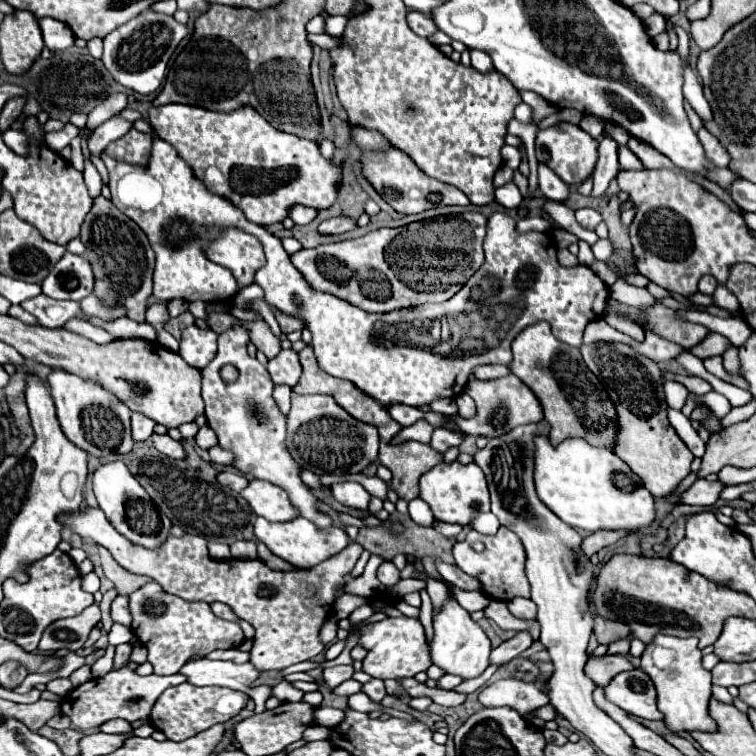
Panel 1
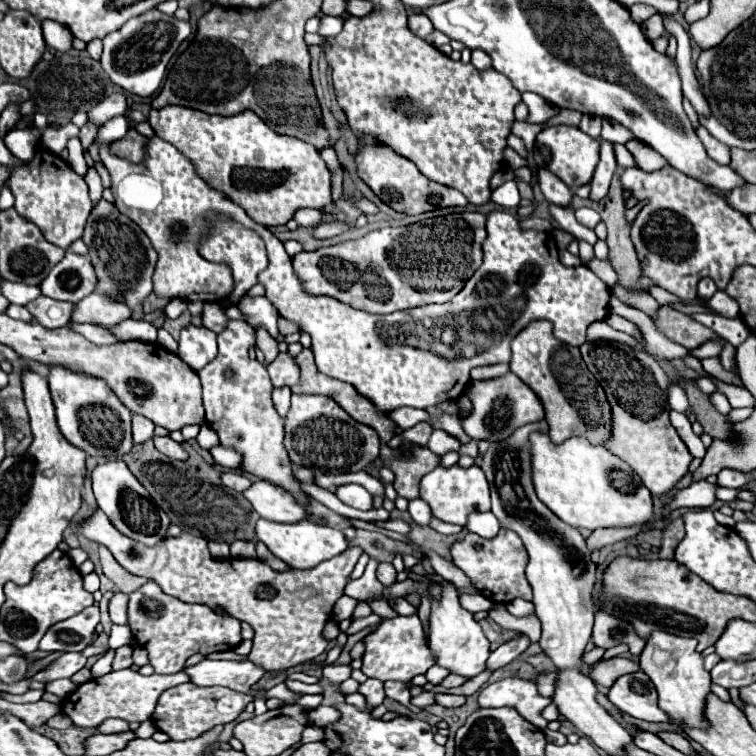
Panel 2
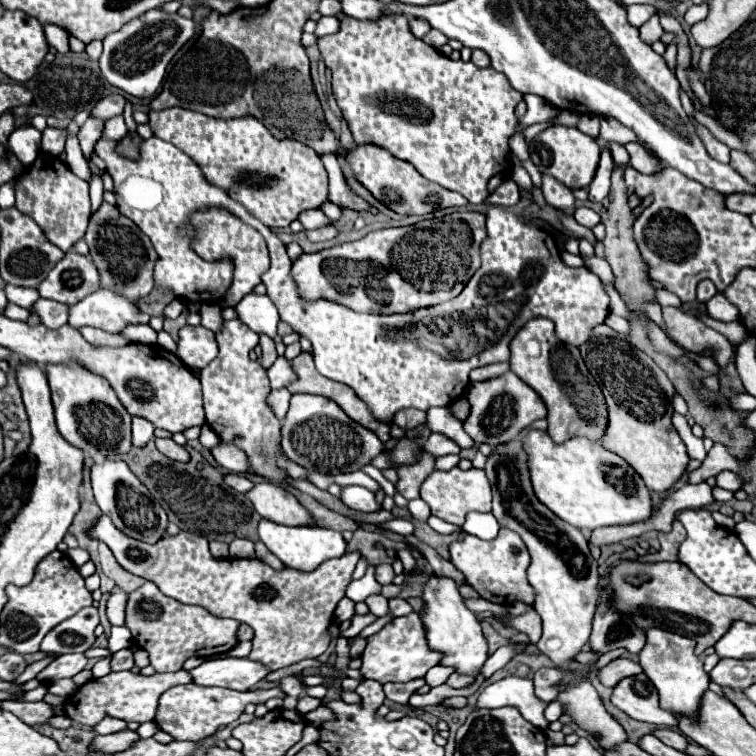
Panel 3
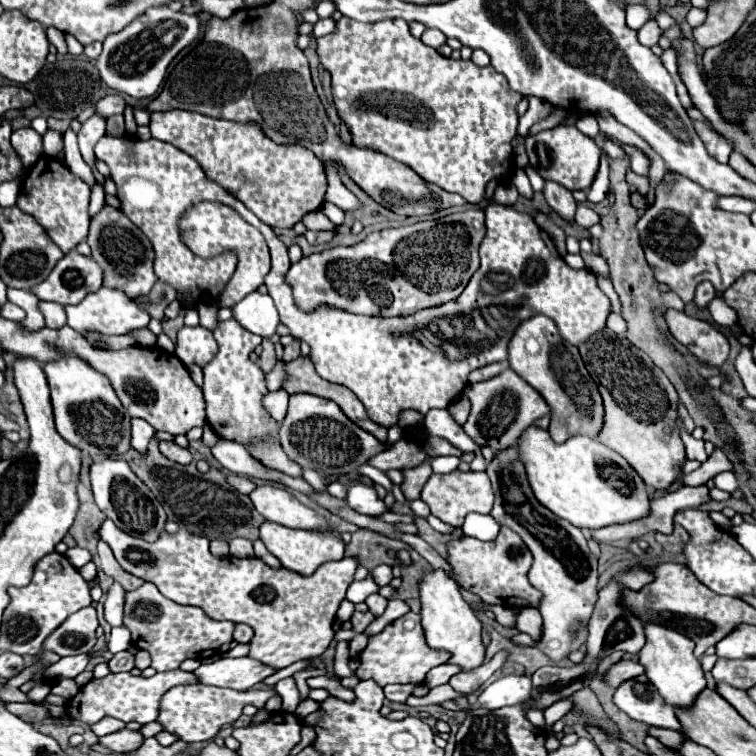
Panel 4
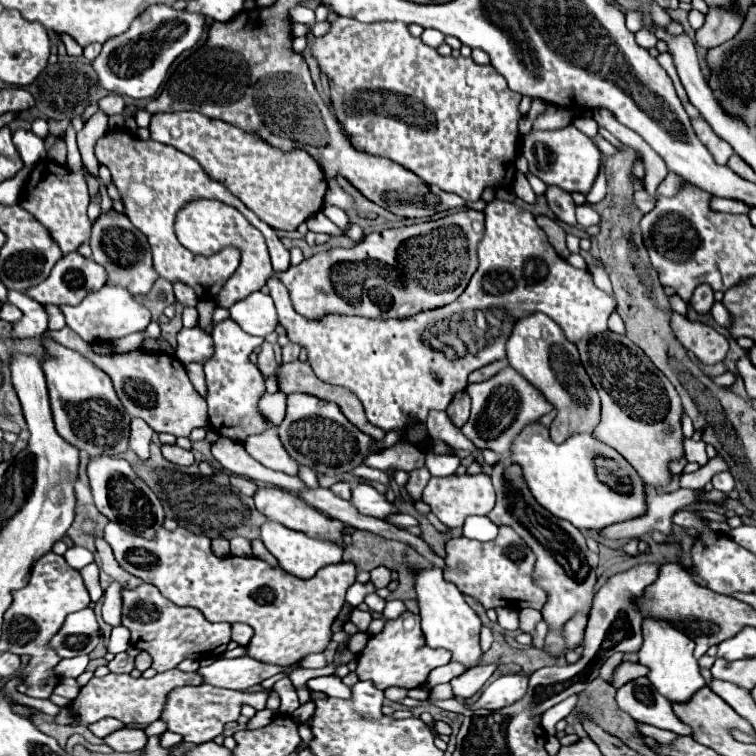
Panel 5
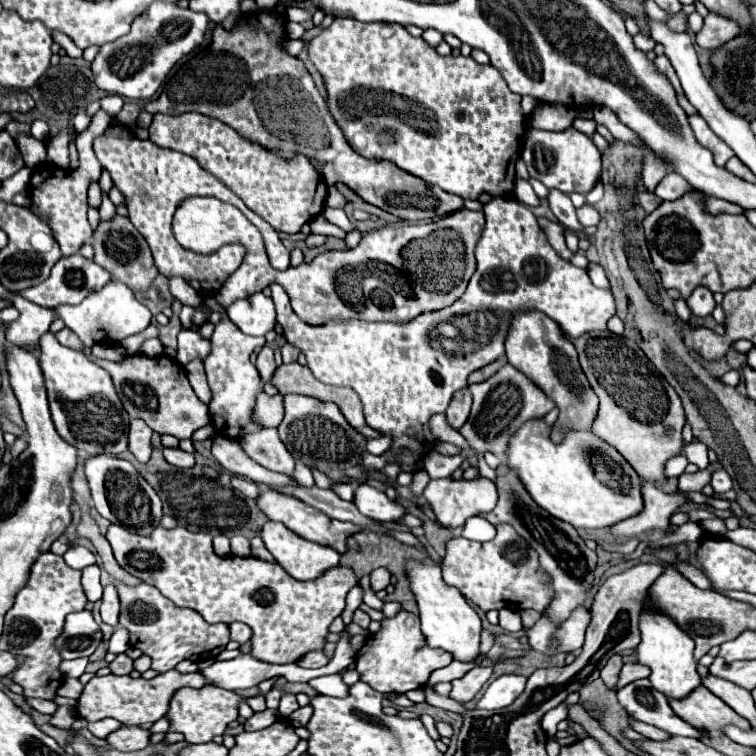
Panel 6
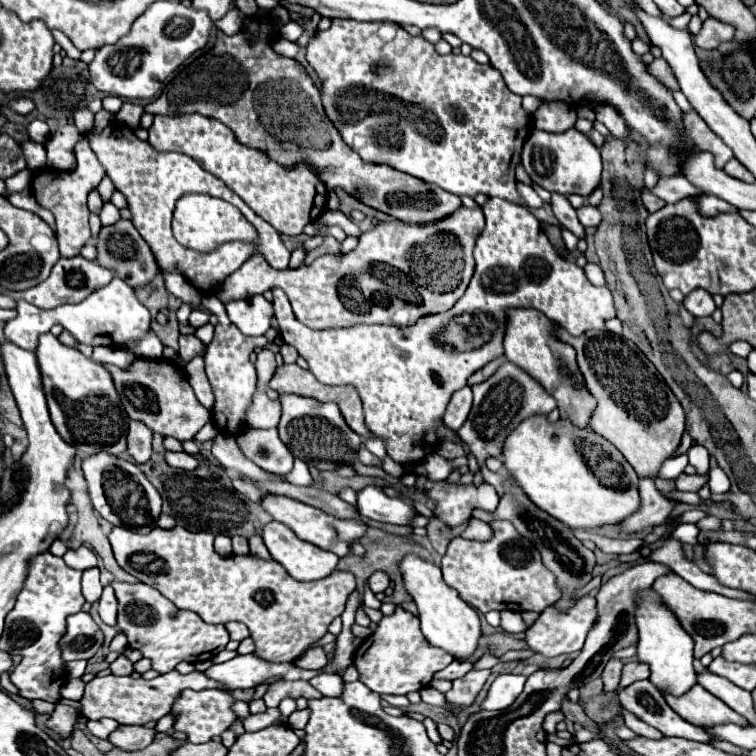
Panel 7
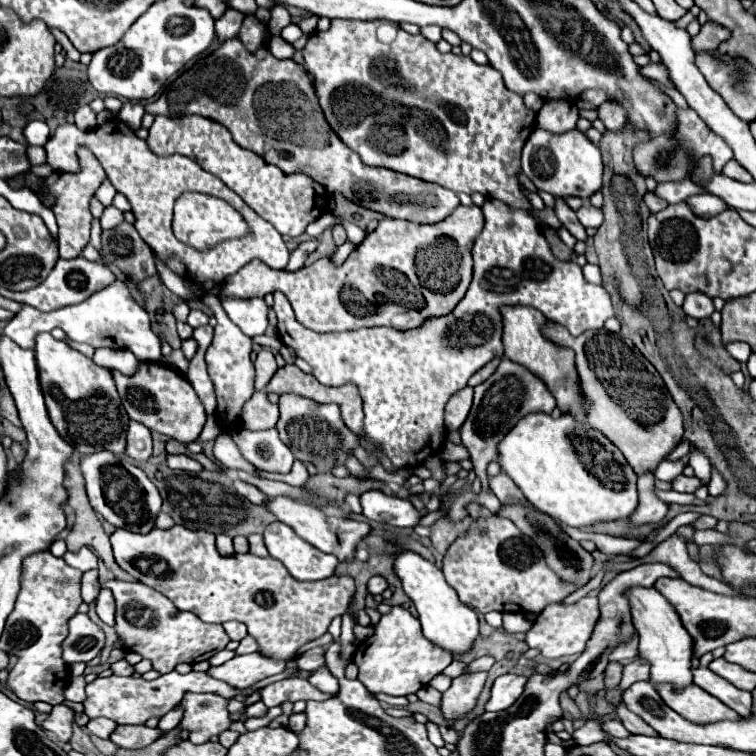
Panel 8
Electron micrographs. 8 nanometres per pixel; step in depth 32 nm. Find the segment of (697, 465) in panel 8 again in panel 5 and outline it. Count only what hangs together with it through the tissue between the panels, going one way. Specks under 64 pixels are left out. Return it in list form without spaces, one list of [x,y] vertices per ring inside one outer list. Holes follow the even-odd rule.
[[[684,438],[684,452],[686,452],[686,460],[690,462],[698,462],[700,466],[708,462],[708,454],[704,450],[704,442],[694,442],[692,438]]]

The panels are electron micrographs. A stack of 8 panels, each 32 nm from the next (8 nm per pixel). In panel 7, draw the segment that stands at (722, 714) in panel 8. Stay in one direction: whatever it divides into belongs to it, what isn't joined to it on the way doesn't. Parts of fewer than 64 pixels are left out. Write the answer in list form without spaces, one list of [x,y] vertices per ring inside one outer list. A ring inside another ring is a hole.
[[[696,686],[684,696],[664,694],[666,702],[672,706],[676,714],[680,714],[690,724],[698,724],[700,728],[716,726],[716,724],[748,724],[740,714],[736,714],[730,706],[726,706],[720,698],[706,692],[706,688]]]

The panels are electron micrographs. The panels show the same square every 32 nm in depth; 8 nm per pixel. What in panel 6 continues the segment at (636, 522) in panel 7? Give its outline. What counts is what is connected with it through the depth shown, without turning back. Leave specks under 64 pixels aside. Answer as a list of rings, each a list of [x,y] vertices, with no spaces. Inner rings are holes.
[[[650,482],[642,484],[642,494],[644,494],[644,510],[638,516],[632,516],[632,518],[622,520],[620,524],[614,524],[608,528],[614,538],[632,538],[632,536],[640,536],[648,530],[670,532],[670,516],[682,504],[690,502],[688,492],[678,490],[674,494],[664,494]]]

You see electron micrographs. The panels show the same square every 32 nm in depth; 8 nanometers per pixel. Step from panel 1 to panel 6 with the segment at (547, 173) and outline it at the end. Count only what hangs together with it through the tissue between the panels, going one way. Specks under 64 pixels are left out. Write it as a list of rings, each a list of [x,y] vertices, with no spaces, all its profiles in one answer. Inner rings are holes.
[[[552,188],[550,194],[548,194],[548,204],[550,204],[550,208],[552,208],[552,212],[554,212],[554,216],[558,218],[560,224],[568,226],[570,230],[582,232],[582,226],[576,220],[576,208],[574,208],[574,204],[572,204],[568,194]]]

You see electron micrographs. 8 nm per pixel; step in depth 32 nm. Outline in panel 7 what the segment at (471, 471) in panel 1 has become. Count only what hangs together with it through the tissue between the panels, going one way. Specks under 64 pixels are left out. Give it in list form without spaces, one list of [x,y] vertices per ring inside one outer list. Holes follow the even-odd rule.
[[[446,480],[432,482],[424,492],[428,500],[434,502],[434,514],[448,526],[460,526],[470,520],[476,508],[494,512],[498,506],[498,494],[492,484],[450,484]]]

